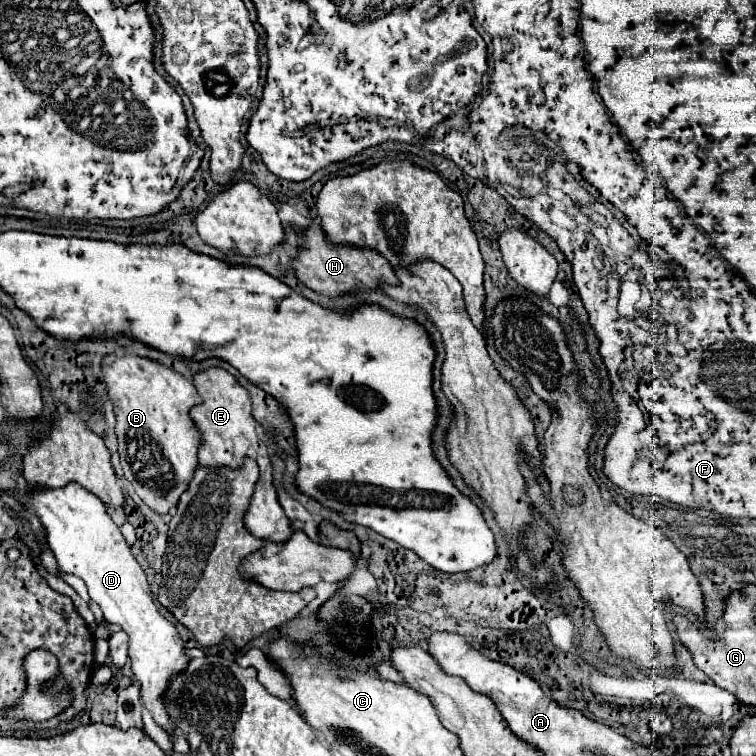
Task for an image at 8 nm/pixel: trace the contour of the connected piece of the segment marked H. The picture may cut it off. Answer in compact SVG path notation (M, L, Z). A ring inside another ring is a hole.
M310 224L306 230L302 230L300 236L302 246L298 246L298 254L292 260L292 268L296 270L296 278L316 292L336 296L354 288L374 288L380 280L388 284L398 284L398 278L394 276L390 262L372 248L334 244L328 240L320 224Z

